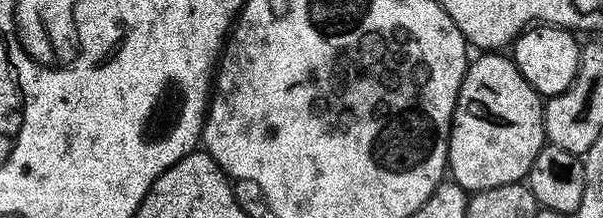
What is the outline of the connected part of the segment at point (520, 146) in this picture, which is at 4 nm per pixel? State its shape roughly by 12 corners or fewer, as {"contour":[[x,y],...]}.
{"contour":[[505,53],[465,68],[449,130],[465,192],[519,183],[542,96]]}

